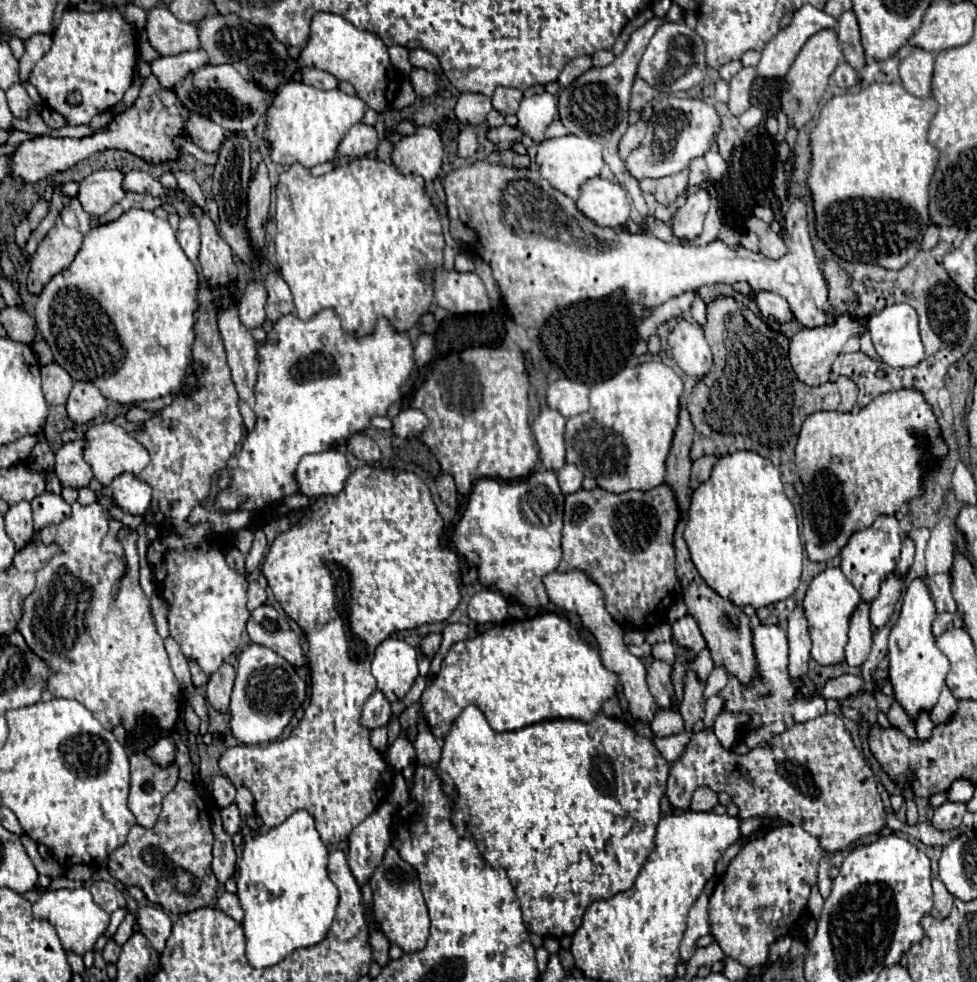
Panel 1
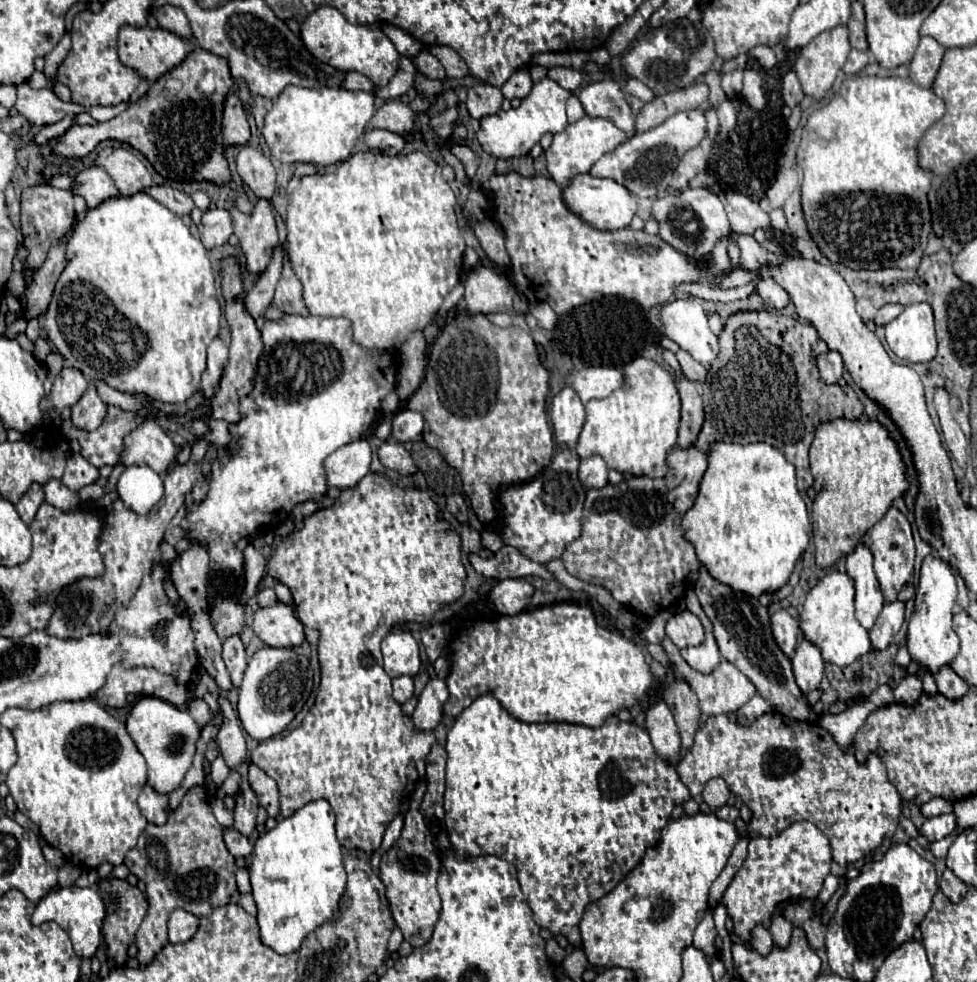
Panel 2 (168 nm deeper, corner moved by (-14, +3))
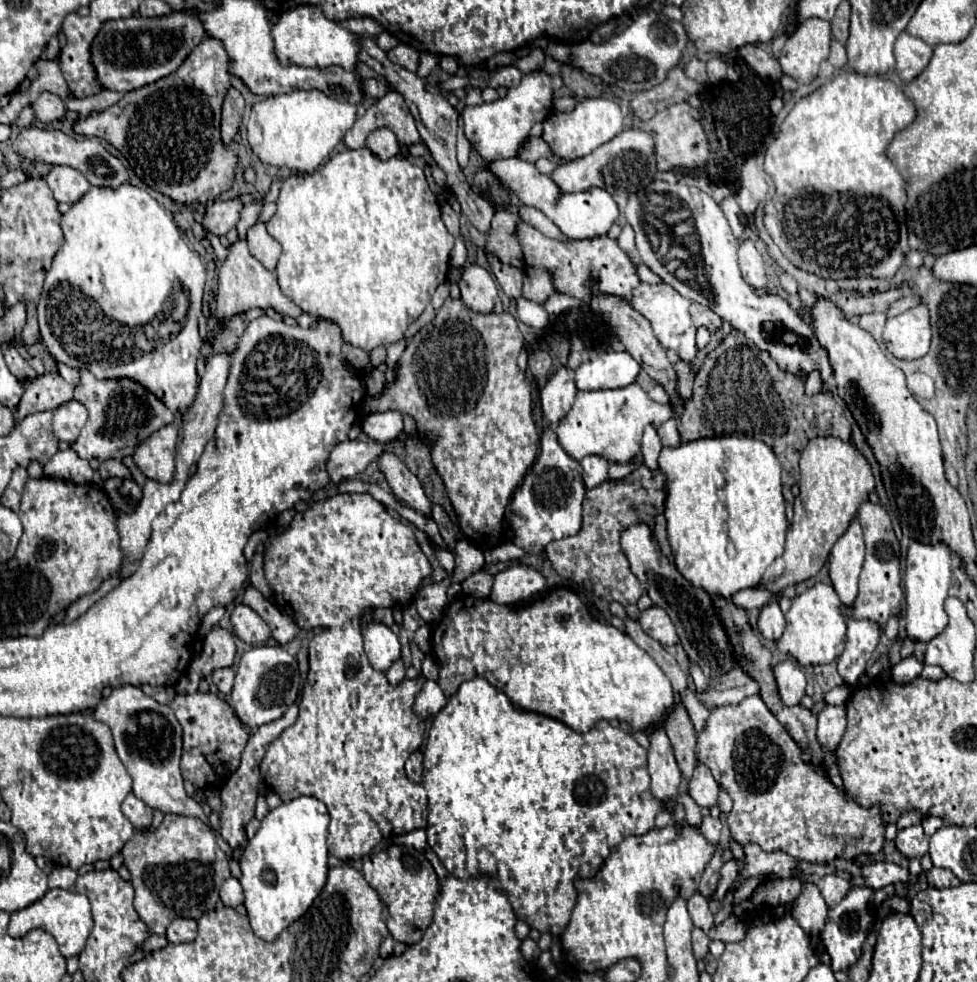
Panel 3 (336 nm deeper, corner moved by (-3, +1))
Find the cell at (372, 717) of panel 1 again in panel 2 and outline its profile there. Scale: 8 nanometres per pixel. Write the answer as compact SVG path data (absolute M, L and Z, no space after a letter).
M396 677L392 679L392 699L400 705L406 703L414 693L414 679L412 677Z

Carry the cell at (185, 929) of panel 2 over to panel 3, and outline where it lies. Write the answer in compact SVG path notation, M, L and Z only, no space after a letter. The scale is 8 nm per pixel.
M175 919L167 927L167 939L171 943L187 943L197 937L197 921L195 919Z

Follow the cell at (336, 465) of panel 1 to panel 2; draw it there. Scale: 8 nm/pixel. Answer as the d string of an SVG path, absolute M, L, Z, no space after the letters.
M366 439L336 449L324 461L328 485L338 489L356 487L360 479L370 471L370 461L372 461L372 451Z

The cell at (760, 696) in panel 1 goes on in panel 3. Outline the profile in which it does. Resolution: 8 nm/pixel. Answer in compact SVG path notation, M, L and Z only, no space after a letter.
M769 601L763 609L761 609L761 615L757 619L757 627L759 627L759 633L765 637L765 639L779 639L783 635L783 629L785 629L785 617L783 617L783 611L779 607L777 601Z

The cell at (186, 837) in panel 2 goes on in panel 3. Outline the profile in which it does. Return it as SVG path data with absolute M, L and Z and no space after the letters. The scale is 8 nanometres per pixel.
M167 813L155 831L135 833L131 837L123 847L123 857L125 857L123 865L129 869L131 883L135 887L135 909L147 923L149 931L157 935L165 935L167 925L177 915L199 919L205 911L213 909L215 903L219 901L219 887L223 885L225 879L231 877L227 855L219 849L213 831L197 817Z

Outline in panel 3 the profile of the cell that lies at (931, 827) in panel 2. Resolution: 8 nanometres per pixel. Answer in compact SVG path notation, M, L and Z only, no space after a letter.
M913 825L907 829L901 829L895 837L895 847L907 857L907 859L921 859L929 851L929 837L923 833L921 825Z

